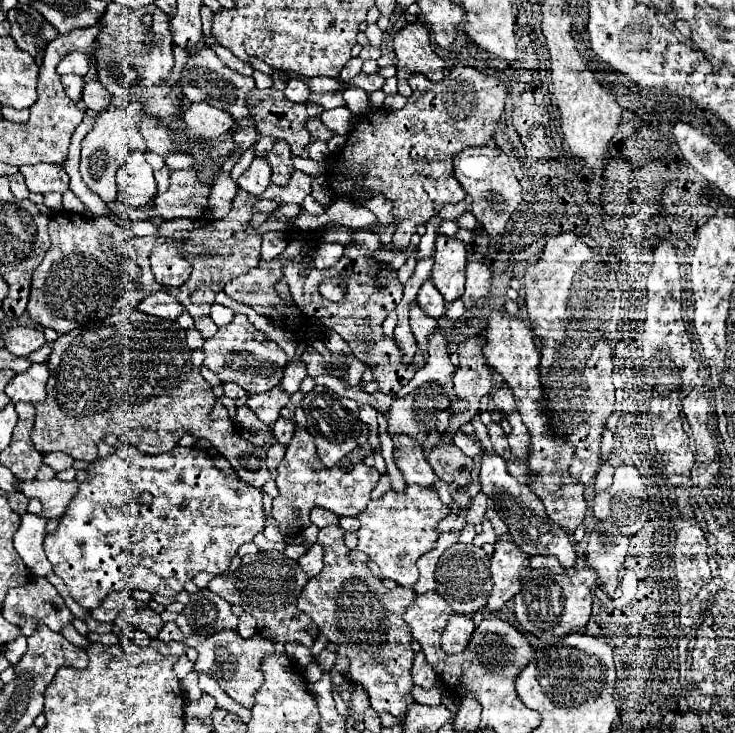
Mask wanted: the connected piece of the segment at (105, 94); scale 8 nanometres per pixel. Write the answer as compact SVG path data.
M87 81L83 89L83 103L91 113L101 113L111 103L111 93L99 81Z

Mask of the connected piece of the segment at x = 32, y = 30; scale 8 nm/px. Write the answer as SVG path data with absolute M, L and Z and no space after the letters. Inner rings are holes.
M19 5L7 11L7 21L11 23L11 37L19 49L37 57L37 53L47 47L57 33L57 29L47 23L41 13L29 5Z

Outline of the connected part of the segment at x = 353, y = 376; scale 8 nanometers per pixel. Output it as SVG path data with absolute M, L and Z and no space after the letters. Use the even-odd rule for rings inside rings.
M347 356L345 360L348 365L347 374L341 379L345 382L345 385L349 385L349 387L355 387L355 385L359 385L360 379L363 373L369 369L369 366L357 358Z

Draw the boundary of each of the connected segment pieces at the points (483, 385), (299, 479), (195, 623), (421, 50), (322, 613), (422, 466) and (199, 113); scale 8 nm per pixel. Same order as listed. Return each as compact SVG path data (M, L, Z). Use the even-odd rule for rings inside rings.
M467 345L459 351L461 367L453 377L453 389L459 399L469 403L465 412L452 414L450 427L443 433L443 443L453 443L453 435L459 431L459 425L465 425L474 418L474 411L479 409L479 399L491 391L491 371L483 357L481 345Z
M297 427L291 443L287 445L285 459L277 469L275 481L279 487L279 495L273 499L273 517L281 533L297 535L311 525L309 513L313 507L325 507L337 513L339 517L341 515L357 517L367 507L371 499L371 491L379 481L379 473L363 462L346 465L346 457L331 469L327 469L317 457L313 437L305 429Z
M201 589L189 595L189 603L183 609L191 629L201 637L219 633L223 629L237 631L237 617L231 613L231 605L209 589Z
M411 23L403 27L393 39L395 55L397 55L397 79L399 93L403 97L409 95L407 79L411 73L421 73L431 81L443 79L445 63L437 57L429 43L429 31L423 23Z
M329 525L319 531L317 541L325 547L325 557L323 557L325 565L317 577L307 581L307 585L301 591L301 597L297 601L297 607L311 617L311 621L319 627L321 635L325 635L331 643L335 643L339 647L341 655L347 655L351 659L349 679L353 683L365 687L365 691L369 693L371 707L377 713L385 711L395 717L403 717L407 713L409 705L415 703L415 699L411 695L411 689L413 689L411 665L415 659L415 653L411 649L413 637L411 637L409 625L403 621L403 613L411 605L411 601L413 601L411 597L415 597L415 591L411 587L401 587L401 585L397 585L395 589L387 589L383 585L383 581L371 573L367 563L349 559L351 549L347 549L347 545L343 543L343 535L345 535L345 531L339 525Z
M401 435L395 439L395 463L399 471L403 473L407 485L421 485L421 487L433 487L433 481L437 475L425 461L423 449L407 435Z
M191 103L189 109L183 113L183 119L191 137L205 139L215 139L235 125L233 117L227 111L215 109L207 103Z

